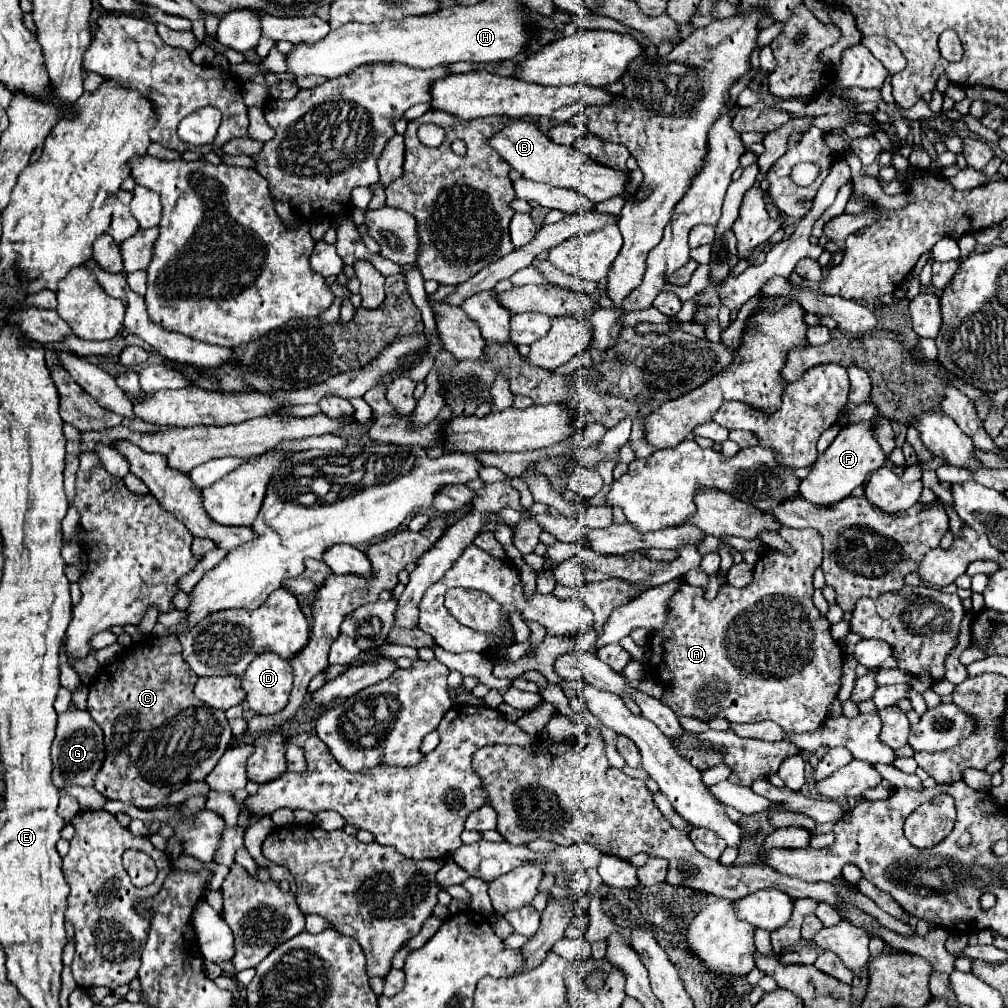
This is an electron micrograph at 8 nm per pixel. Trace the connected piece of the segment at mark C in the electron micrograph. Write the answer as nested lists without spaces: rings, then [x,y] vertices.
[[[149,637],[143,643],[131,645],[113,663],[109,663],[89,687],[87,711],[105,731],[105,763],[95,777],[95,789],[107,799],[119,799],[127,805],[155,809],[187,781],[205,779],[233,737],[225,711],[207,707],[207,703],[195,699],[193,685],[197,675],[187,667],[181,655],[177,637]]]

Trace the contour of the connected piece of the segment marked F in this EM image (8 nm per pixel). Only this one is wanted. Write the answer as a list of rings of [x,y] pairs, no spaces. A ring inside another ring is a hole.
[[[873,419],[845,425],[839,431],[839,435],[835,437],[835,441],[829,445],[829,449],[819,455],[813,473],[807,479],[803,479],[803,483],[799,485],[799,491],[801,491],[803,499],[817,503],[817,505],[837,503],[837,501],[849,497],[855,487],[863,485],[867,475],[871,471],[879,469],[885,463],[885,459],[887,457],[877,441],[877,435],[875,435],[875,421]]]

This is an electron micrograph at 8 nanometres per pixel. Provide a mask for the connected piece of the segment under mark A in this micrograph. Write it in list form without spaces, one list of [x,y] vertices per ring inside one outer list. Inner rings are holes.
[[[781,529],[781,537],[791,543],[793,547],[793,555],[785,555],[777,549],[769,549],[761,555],[761,559],[757,561],[755,565],[755,571],[753,571],[753,583],[743,587],[743,589],[735,589],[731,585],[723,585],[717,593],[717,597],[713,601],[705,601],[703,597],[703,589],[699,587],[691,587],[691,585],[685,585],[679,589],[679,593],[675,595],[675,599],[671,599],[669,607],[671,607],[671,617],[669,617],[669,623],[659,631],[659,633],[653,633],[651,635],[651,651],[653,651],[653,645],[657,655],[651,657],[649,661],[649,669],[663,681],[663,685],[667,685],[661,701],[665,705],[669,705],[677,715],[689,715],[689,717],[697,717],[701,721],[707,721],[711,717],[721,717],[721,719],[727,719],[731,723],[755,723],[755,721],[765,721],[765,719],[771,719],[775,723],[779,723],[783,729],[791,731],[791,733],[811,733],[815,731],[817,727],[823,725],[823,721],[827,719],[829,715],[829,709],[831,709],[831,703],[837,699],[839,691],[841,691],[841,667],[843,667],[843,649],[839,645],[837,639],[833,639],[831,635],[831,623],[827,621],[825,615],[821,615],[821,611],[813,605],[811,601],[811,595],[813,595],[813,571],[821,565],[821,555],[823,555],[823,545],[821,545],[821,535],[815,531],[815,529]]]

